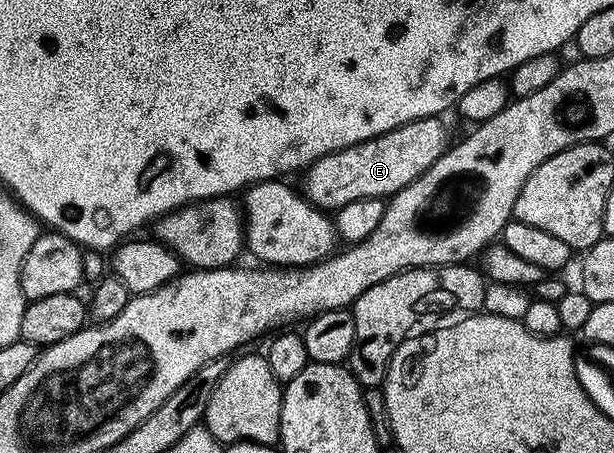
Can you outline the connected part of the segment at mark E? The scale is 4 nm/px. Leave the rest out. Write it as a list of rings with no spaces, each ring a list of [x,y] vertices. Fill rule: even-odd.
[[[425,116],[423,120],[413,120],[391,132],[380,134],[363,144],[353,144],[339,152],[330,152],[321,156],[315,164],[305,169],[306,190],[304,196],[315,208],[321,210],[337,210],[346,203],[356,202],[357,199],[389,198],[394,196],[404,186],[408,186],[420,174],[424,174],[446,153],[452,137],[446,133],[446,128],[441,124],[438,116]]]

